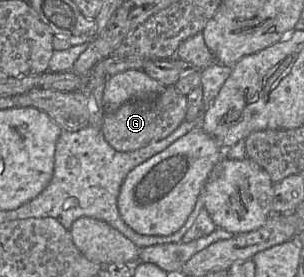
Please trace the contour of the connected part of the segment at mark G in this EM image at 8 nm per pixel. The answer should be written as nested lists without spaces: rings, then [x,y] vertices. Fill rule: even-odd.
[[[169,85],[155,97],[132,100],[116,111],[103,116],[102,133],[106,141],[117,151],[130,152],[145,147],[151,142],[166,138],[185,120],[188,108],[187,97]]]

